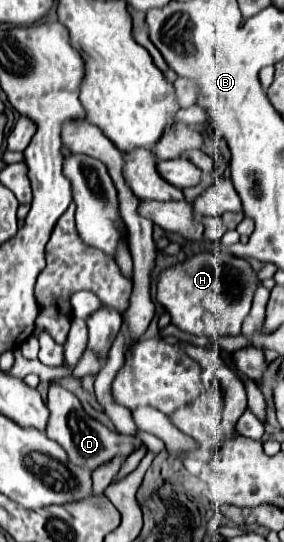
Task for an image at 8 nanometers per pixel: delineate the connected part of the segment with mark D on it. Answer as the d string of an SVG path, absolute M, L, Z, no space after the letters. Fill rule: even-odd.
M56 384L50 386L46 408L50 412L48 424L46 424L46 436L50 440L58 442L66 450L70 462L74 462L76 466L86 468L88 472L94 472L96 468L100 468L102 464L110 462L116 456L130 456L132 452L136 452L142 446L142 442L138 438L112 432L106 426L102 426L98 420L90 418L84 412L80 400L62 386L56 386Z

